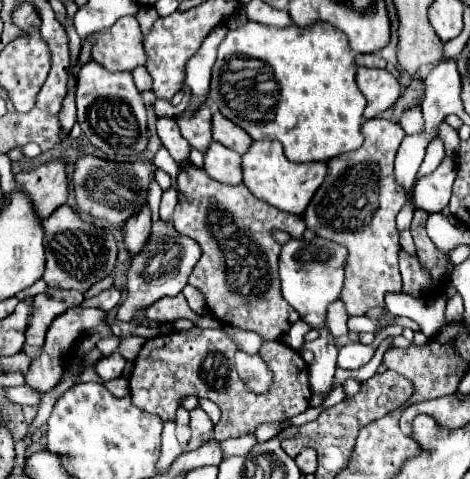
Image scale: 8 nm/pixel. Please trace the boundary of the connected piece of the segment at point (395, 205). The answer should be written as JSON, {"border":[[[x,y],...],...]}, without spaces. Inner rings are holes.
{"border":[[[371,118],[361,124],[361,132],[365,142],[357,150],[345,152],[327,162],[327,176],[303,214],[307,228],[315,236],[343,244],[349,252],[345,268],[347,280],[341,300],[351,316],[361,316],[375,306],[383,308],[383,296],[401,290],[397,264],[401,246],[395,216],[407,202],[407,192],[403,192],[393,178],[393,160],[405,138],[405,130],[391,120]]]}

